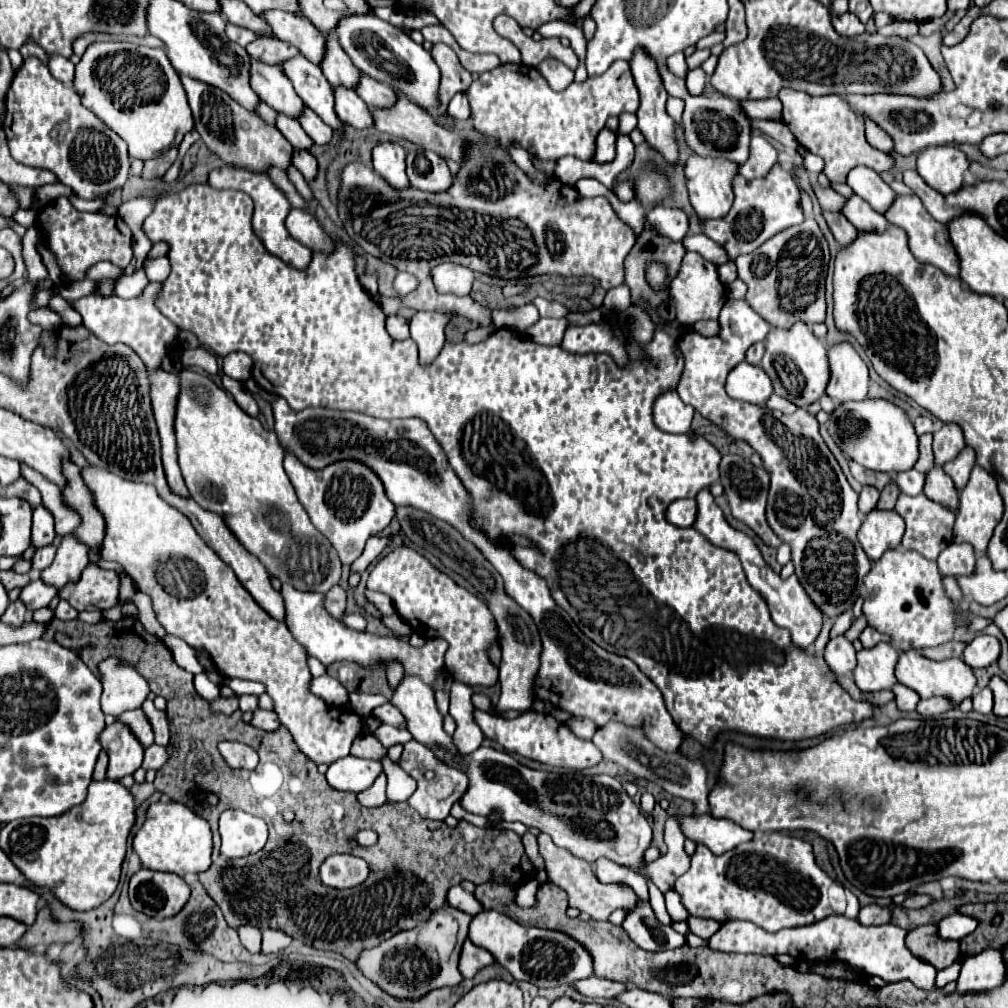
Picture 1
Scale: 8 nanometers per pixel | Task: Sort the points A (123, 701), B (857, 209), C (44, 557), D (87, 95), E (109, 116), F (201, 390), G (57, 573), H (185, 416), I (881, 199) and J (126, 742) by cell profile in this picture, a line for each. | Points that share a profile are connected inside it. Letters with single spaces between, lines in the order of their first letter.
A
B
C
D E
F H
G
I
J

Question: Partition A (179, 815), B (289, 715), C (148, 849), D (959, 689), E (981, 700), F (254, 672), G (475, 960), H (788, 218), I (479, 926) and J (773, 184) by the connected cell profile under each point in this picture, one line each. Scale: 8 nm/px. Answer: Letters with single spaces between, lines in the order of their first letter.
A C
B F
D
E
G
H J
I

